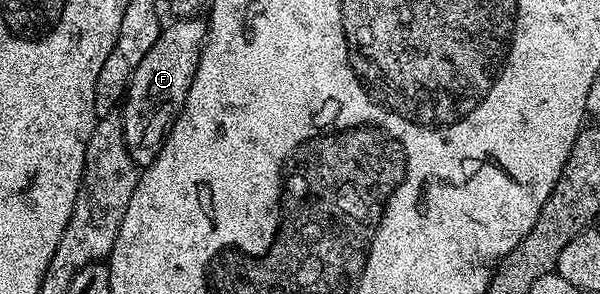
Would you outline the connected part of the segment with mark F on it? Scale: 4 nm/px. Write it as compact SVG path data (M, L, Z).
M198 17L174 19L163 28L162 34L152 43L152 51L140 59L140 67L130 80L126 89L124 104L120 109L122 130L128 151L135 165L150 165L166 142L166 134L174 124L175 117L188 99L196 67L200 63L202 48L206 45L208 25Z

